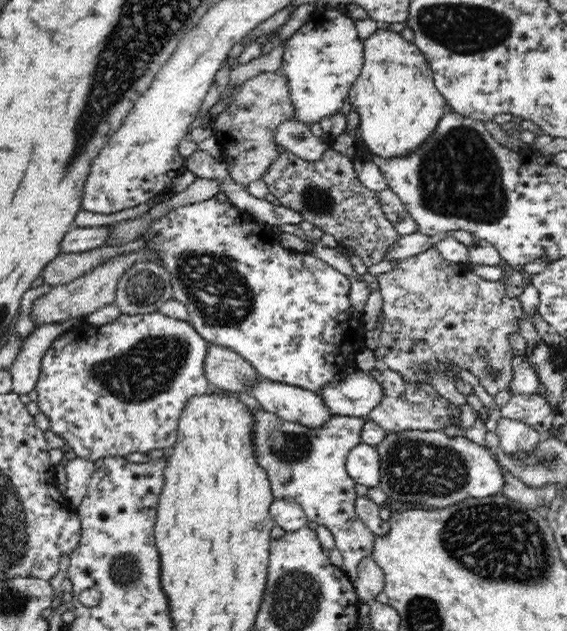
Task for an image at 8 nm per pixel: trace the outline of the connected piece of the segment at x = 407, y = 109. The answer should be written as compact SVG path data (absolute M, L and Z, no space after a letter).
M379 24L378 29L362 42L363 66L348 94L351 107L359 112L362 143L372 154L383 158L409 154L421 146L446 114L449 107L445 97L435 86L425 55L401 33L389 29L388 24Z

